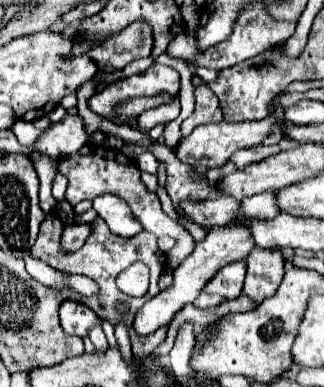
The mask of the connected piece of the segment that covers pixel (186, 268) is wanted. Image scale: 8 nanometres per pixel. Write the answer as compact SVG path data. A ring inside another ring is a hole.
M228 224L228 228L212 228L206 236L204 242L198 242L194 246L194 252L174 270L174 282L172 286L168 286L166 290L162 290L156 298L148 300L148 304L144 304L140 308L140 312L136 312L134 318L134 328L138 334L146 336L154 330L158 330L160 326L170 324L170 320L174 318L174 314L184 306L190 304L200 290L204 288L204 284L220 270L224 268L224 264L230 264L232 260L246 260L248 252L252 252L256 248L256 244L252 242L252 232L248 232L248 228L244 228L244 224Z

